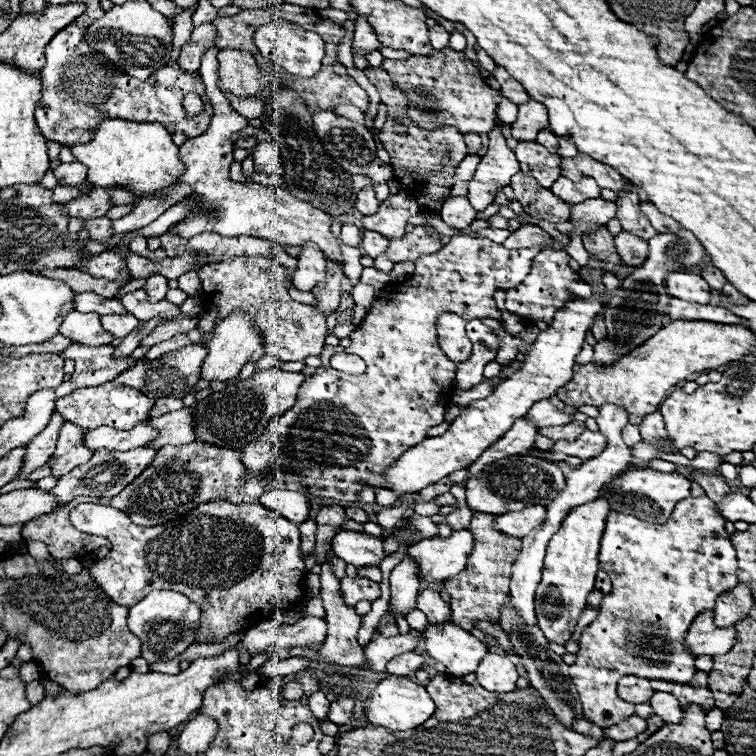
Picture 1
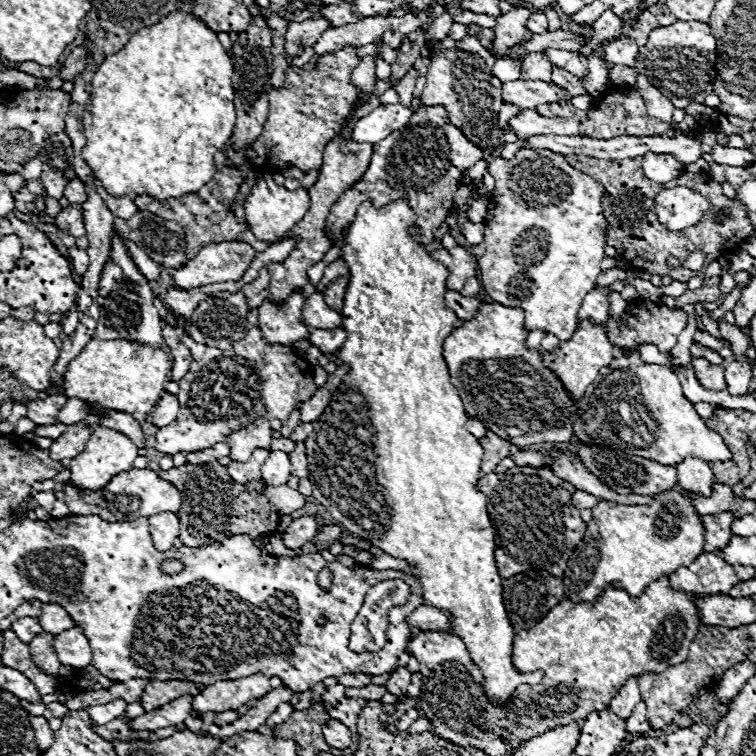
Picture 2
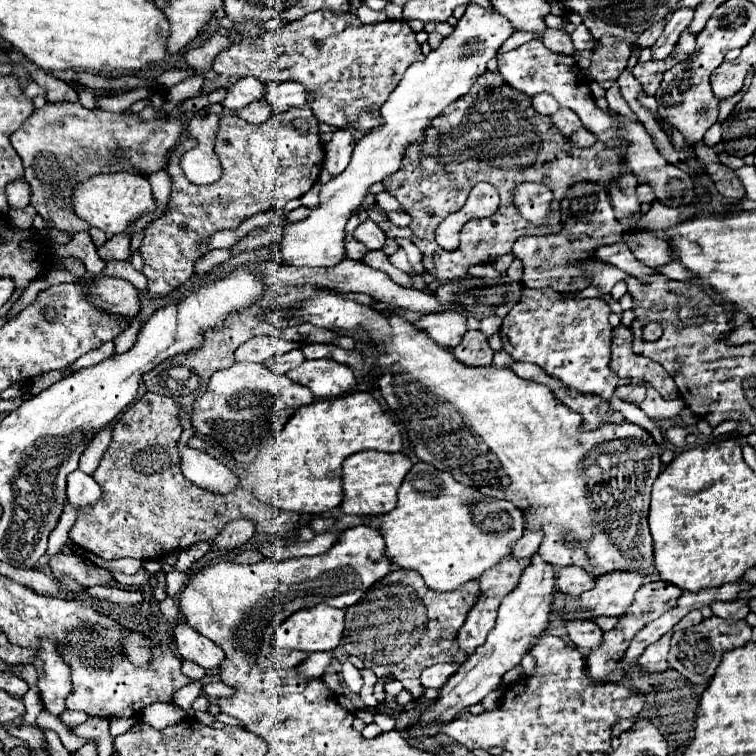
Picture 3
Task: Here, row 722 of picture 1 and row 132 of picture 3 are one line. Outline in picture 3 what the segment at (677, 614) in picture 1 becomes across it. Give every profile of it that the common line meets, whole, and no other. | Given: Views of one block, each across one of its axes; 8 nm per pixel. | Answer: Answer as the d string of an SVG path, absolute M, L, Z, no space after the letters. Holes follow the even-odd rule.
M530 40L526 44L518 46L516 50L502 54L498 58L498 70L512 88L516 88L528 96L548 92L558 100L558 104L562 108L572 108L580 116L584 128L594 132L600 142L608 142L608 140L616 138L616 120L612 120L610 112L596 108L592 92L590 92L590 84L588 84L584 72L576 66L576 60L572 56L556 54L556 52L548 50L540 40Z

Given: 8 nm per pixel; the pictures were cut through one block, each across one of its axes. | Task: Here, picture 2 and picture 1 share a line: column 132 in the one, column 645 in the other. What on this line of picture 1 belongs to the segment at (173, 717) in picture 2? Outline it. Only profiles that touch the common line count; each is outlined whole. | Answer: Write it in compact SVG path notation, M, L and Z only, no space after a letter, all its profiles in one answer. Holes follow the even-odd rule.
M634 714L632 718L626 718L624 722L616 724L616 726L610 726L606 732L606 736L610 740L616 740L616 742L622 742L622 740L628 740L628 738L636 738L640 732L644 732L648 726L646 718L640 718L638 714Z

